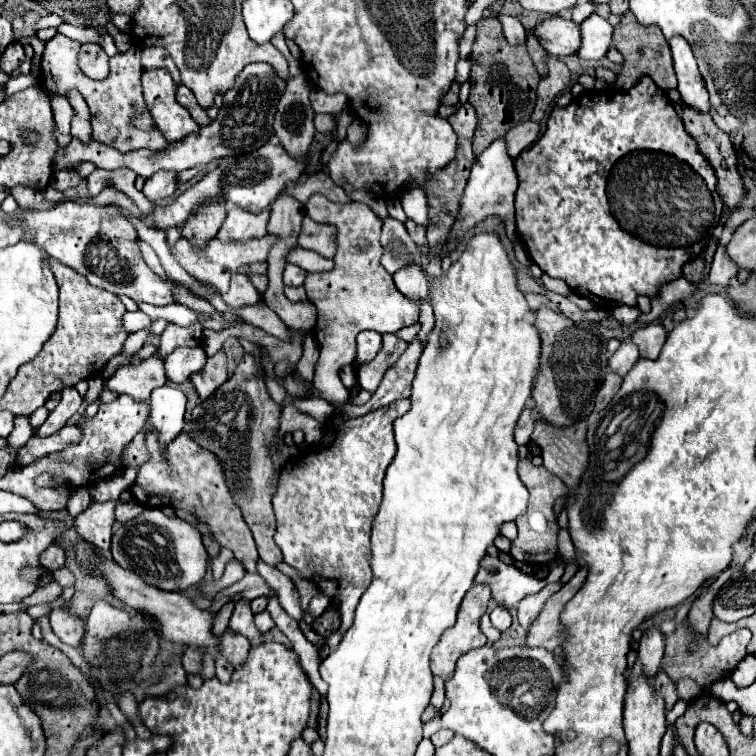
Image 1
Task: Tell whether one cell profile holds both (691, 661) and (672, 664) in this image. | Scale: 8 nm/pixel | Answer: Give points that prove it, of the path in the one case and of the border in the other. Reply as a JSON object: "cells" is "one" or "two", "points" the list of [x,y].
{"cells":"one","points":[[681,659]]}

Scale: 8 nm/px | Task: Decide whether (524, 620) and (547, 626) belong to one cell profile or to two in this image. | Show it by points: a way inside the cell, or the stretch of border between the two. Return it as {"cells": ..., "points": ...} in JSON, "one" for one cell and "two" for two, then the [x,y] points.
{"cells":"two","points":[[526,631],[528,631],[531,624],[541,613],[545,602],[555,592],[558,592],[562,586]]}

